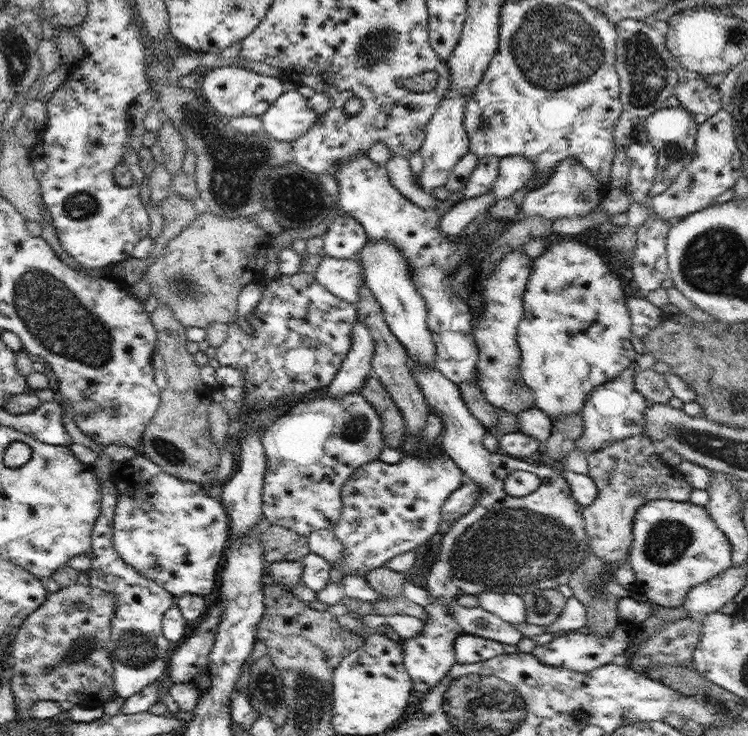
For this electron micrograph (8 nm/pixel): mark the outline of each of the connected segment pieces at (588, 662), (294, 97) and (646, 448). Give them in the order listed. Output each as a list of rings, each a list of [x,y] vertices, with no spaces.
[[[620,623],[616,630],[608,634],[606,638],[592,636],[590,634],[568,632],[566,635],[553,638],[552,641],[544,645],[537,644],[530,653],[546,665],[566,667],[570,670],[588,673],[596,669],[597,666],[612,663],[615,656],[624,654],[629,648],[630,640],[631,636],[628,634],[627,626]]]
[[[294,90],[282,93],[261,119],[262,130],[270,137],[293,142],[308,134],[308,130],[320,120],[320,115],[310,108],[307,98]]]
[[[634,436],[622,442],[588,454],[588,476],[594,480],[598,495],[592,504],[582,509],[583,527],[589,538],[589,548],[600,558],[606,569],[615,574],[629,556],[632,546],[633,522],[637,510],[651,500],[690,500],[692,486],[679,478],[676,467],[662,461],[660,449],[648,437]]]

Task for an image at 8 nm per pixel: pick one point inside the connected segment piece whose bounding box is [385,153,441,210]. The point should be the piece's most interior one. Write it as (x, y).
(398, 168)

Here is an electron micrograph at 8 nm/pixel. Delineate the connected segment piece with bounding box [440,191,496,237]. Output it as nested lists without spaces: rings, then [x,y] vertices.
[[[491,191],[482,194],[482,196],[472,197],[456,203],[456,206],[450,207],[448,213],[444,213],[440,217],[440,230],[442,234],[446,234],[450,237],[456,237],[462,235],[462,230],[478,214],[484,214],[488,209],[496,203],[494,200],[494,194]]]

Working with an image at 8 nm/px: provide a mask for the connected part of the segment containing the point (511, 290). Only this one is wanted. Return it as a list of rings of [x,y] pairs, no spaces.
[[[516,249],[504,254],[500,262],[496,263],[494,271],[481,278],[483,306],[479,318],[471,320],[472,334],[478,348],[477,384],[490,404],[514,415],[534,406],[534,395],[520,375],[521,351],[516,338],[517,327],[524,316],[523,295],[530,273],[532,259],[522,250]]]

